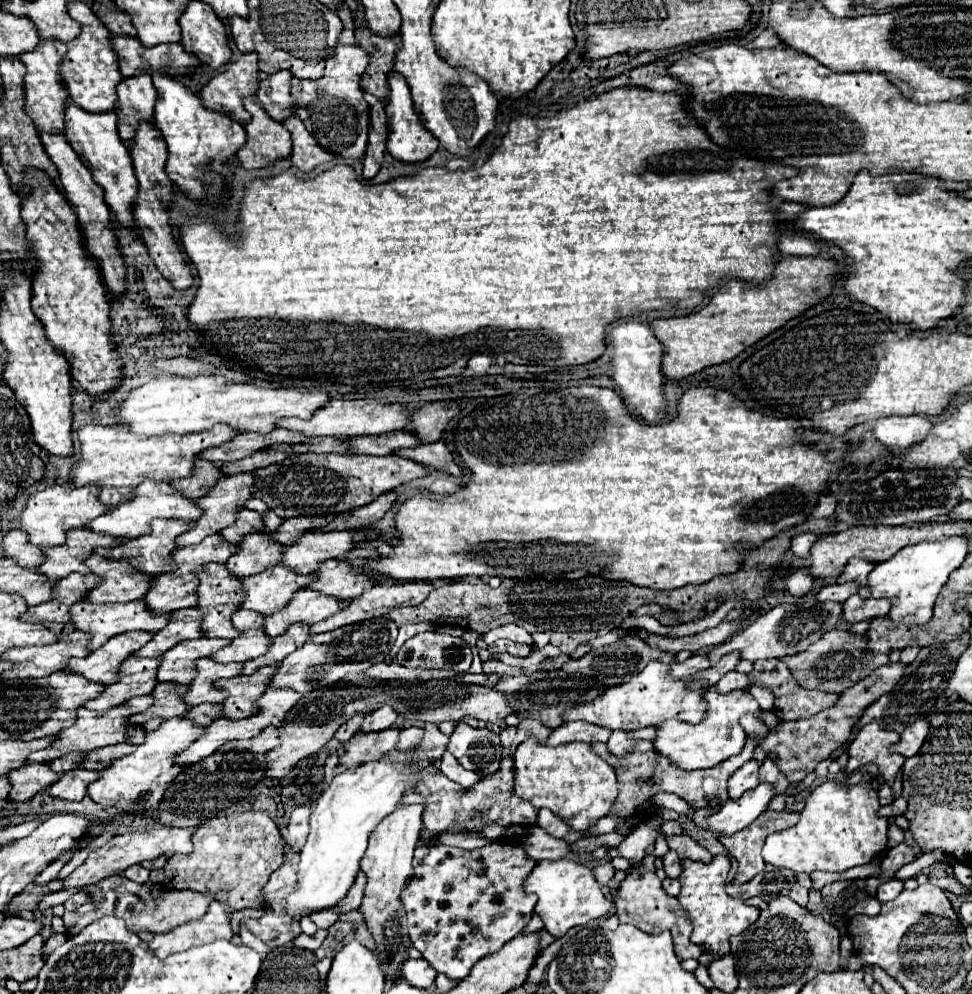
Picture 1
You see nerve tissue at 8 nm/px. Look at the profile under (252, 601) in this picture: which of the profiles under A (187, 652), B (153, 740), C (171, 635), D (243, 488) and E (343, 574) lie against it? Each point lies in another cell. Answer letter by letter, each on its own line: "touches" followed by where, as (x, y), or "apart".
A: apart
B: apart
C: apart
D: apart
E: touches (313, 580)

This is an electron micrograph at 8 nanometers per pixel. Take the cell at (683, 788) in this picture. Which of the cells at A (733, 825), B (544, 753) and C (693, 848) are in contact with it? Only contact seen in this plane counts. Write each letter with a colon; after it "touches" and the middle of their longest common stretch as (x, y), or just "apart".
A: touches (710, 807)
B: touches (618, 787)
C: apart

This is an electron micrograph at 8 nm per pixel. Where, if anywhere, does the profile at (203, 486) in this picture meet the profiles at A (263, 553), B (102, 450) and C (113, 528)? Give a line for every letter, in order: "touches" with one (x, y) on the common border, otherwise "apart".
A: apart
B: touches (185, 476)
C: touches (179, 492)

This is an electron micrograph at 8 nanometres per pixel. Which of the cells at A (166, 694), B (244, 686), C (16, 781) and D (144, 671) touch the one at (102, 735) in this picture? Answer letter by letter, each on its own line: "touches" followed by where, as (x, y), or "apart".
A: touches (142, 711)
B: apart
C: touches (37, 762)
D: touches (117, 704)

